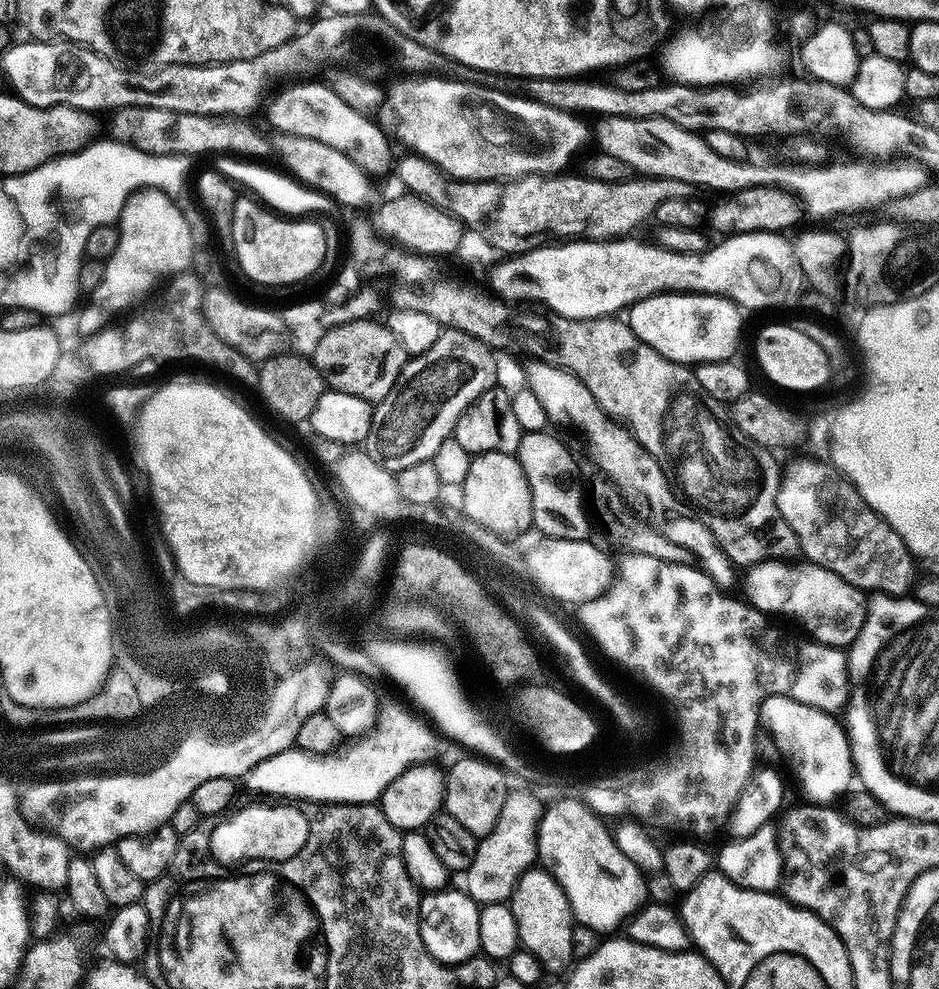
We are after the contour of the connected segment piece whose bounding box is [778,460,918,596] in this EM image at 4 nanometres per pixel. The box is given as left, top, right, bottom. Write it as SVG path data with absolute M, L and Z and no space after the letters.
M800 460L783 469L778 490L778 510L780 516L786 518L790 530L794 530L800 543L800 552L808 555L815 567L824 568L833 576L841 576L846 584L853 584L855 588L869 588L869 593L886 596L911 593L918 573L915 564L917 561L913 553L909 552L908 545L902 542L900 535L881 513L872 511L865 504L857 489L848 486L843 492L838 485L832 484L838 480L838 476L829 465L828 468L816 460Z

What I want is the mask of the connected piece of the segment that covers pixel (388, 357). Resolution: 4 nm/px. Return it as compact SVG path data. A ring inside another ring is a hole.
M361 318L336 323L333 328L326 329L312 345L310 359L331 391L375 402L390 394L409 357L398 338L390 334L387 323L380 321L379 324L376 318Z

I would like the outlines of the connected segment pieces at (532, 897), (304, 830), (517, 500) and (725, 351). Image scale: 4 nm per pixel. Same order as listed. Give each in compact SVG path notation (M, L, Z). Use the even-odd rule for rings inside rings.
M540 866L525 870L512 891L510 907L514 914L514 922L518 922L518 934L523 951L534 954L541 969L548 971L549 968L552 972L563 973L573 963L570 938L574 917L564 887L556 881L555 875Z
M292 804L286 806L248 806L230 820L210 830L210 853L222 866L244 860L289 860L302 848L309 834L309 817Z
M482 452L473 455L462 491L463 515L469 521L480 524L485 533L492 532L493 537L523 537L532 528L530 486L515 455L501 452Z
M666 292L632 305L626 323L646 346L676 364L695 366L706 362L731 360L737 354L740 331L744 328L742 309L727 296L715 294L681 294Z

